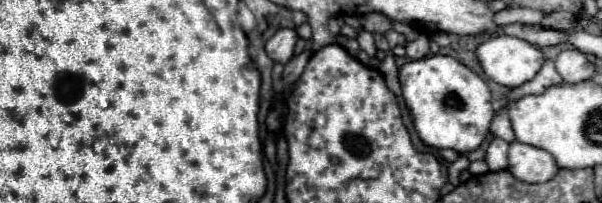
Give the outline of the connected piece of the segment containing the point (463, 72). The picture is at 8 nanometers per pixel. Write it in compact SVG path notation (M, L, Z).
M437 54L403 64L399 68L399 82L413 126L427 146L451 148L459 154L479 148L493 120L493 104L487 84L473 70L449 56Z

